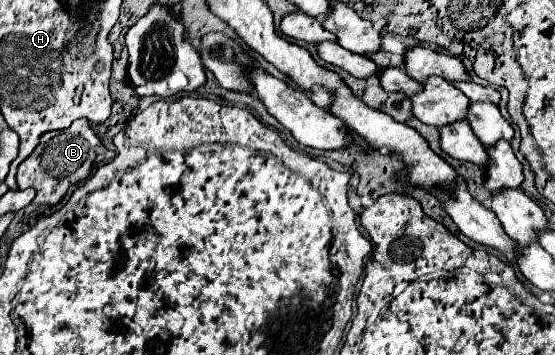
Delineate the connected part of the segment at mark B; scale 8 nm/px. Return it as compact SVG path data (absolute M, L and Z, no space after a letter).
M76 119L68 129L64 131L48 131L40 137L40 145L34 149L30 157L26 157L16 173L18 187L26 189L32 187L36 191L34 205L58 205L68 189L72 185L82 183L86 177L92 175L92 171L98 167L98 163L106 163L114 157L112 151L108 151L102 141L92 131L88 119Z

